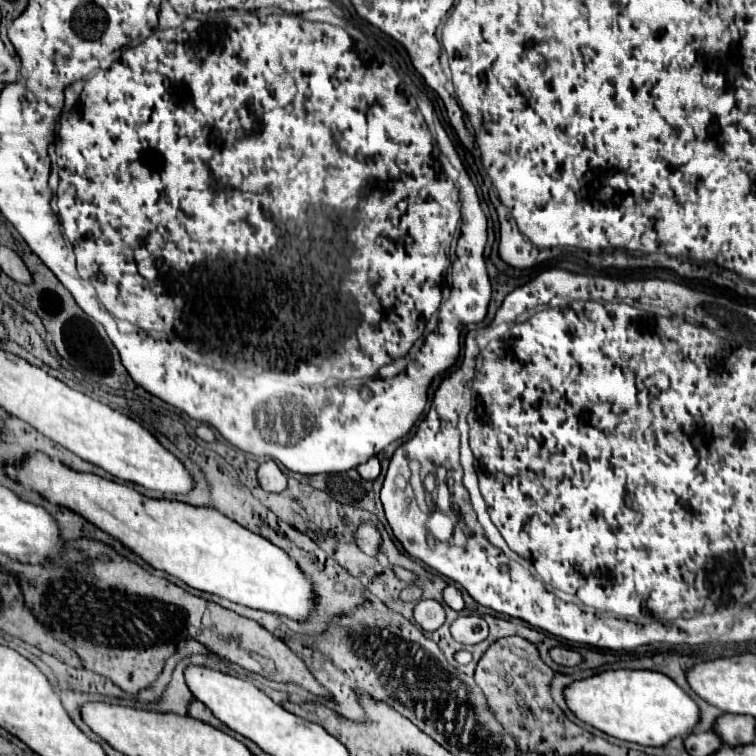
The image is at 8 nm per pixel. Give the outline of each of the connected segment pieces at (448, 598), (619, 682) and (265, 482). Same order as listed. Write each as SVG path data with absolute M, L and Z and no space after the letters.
M446 586L444 592L442 592L442 598L444 598L444 602L446 602L452 610L462 610L462 608L464 608L462 594L460 594L460 590L454 588L454 586Z
M606 670L576 680L564 688L568 710L584 724L644 746L664 746L672 738L684 738L698 724L698 706L674 680L652 670Z
M266 460L258 466L258 482L266 492L282 492L288 486L288 476L276 466L274 460Z

